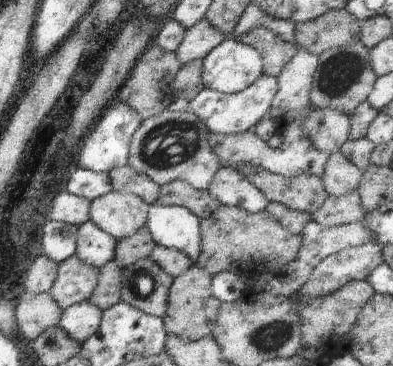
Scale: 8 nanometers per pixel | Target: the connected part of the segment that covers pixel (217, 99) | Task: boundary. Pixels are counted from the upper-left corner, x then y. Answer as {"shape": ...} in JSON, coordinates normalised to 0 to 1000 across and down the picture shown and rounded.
{"shape":[[[669,199],[646,230],[621,240],[616,251],[575,257],[539,243],[514,243],[481,279],[481,303],[494,306],[519,333],[532,361],[560,369],[616,366],[646,350],[667,322],[687,314],[702,251],[707,251],[705,216]]]}

